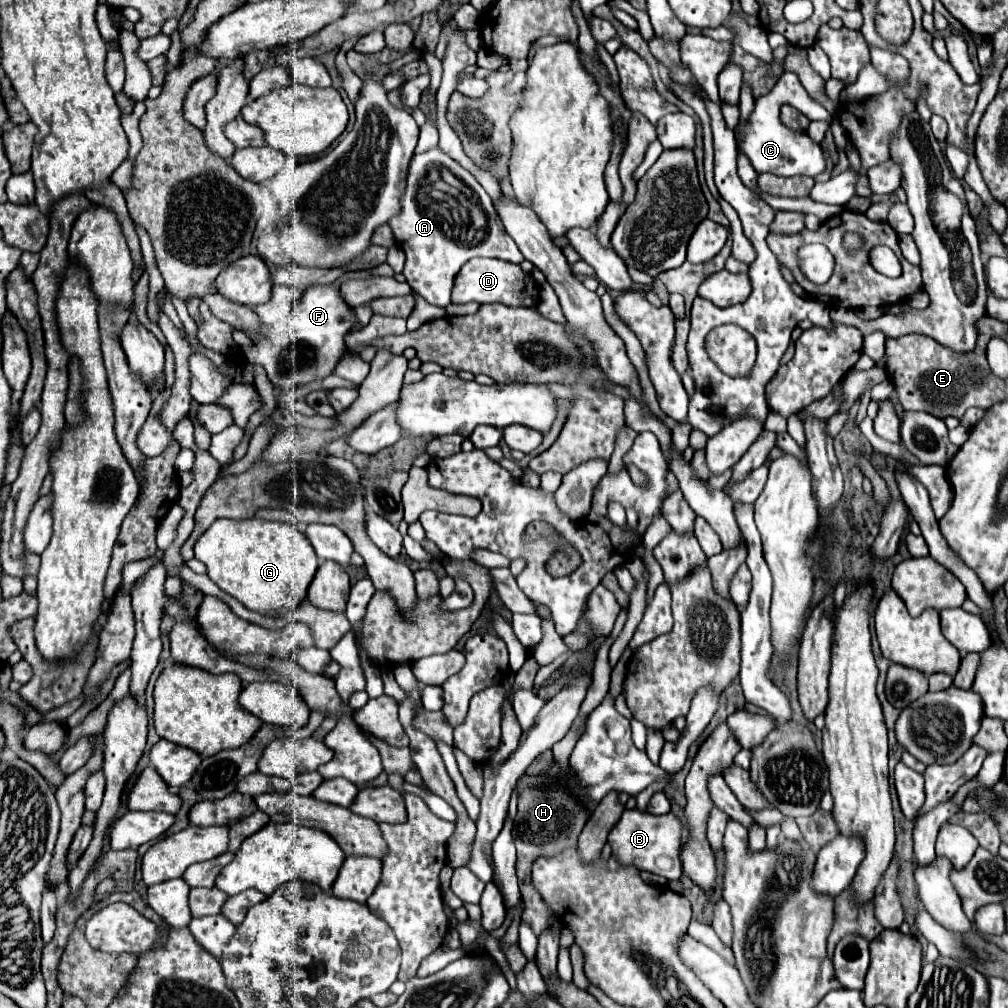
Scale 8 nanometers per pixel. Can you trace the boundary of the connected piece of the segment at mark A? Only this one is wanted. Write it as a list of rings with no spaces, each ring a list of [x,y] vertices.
[[[440,146],[412,156],[410,168],[408,168],[408,178],[406,178],[406,192],[402,196],[402,210],[398,216],[392,216],[388,220],[388,226],[394,232],[396,244],[406,254],[406,282],[426,302],[436,304],[436,306],[450,304],[454,276],[460,272],[460,268],[470,258],[488,256],[488,258],[500,258],[500,260],[506,260],[512,264],[520,264],[524,260],[516,242],[504,230],[504,226],[498,218],[498,212],[494,210],[492,200],[486,194],[486,190],[466,168],[462,168],[456,160],[452,160],[448,154],[444,154],[440,150]]]

